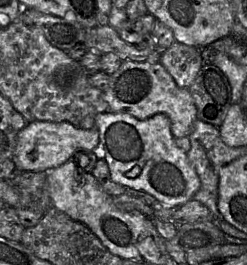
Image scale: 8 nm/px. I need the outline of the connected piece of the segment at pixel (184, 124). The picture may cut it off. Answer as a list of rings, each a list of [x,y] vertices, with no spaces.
[[[122,61],[119,69],[110,75],[102,96],[110,111],[125,112],[139,120],[148,119],[155,114],[165,114],[170,120],[170,130],[174,137],[188,137],[198,119],[189,90],[180,87],[160,62]]]

